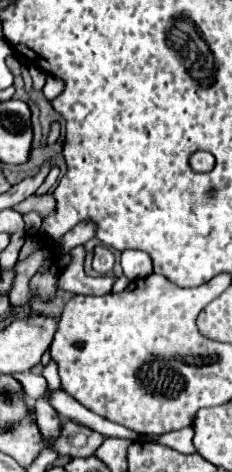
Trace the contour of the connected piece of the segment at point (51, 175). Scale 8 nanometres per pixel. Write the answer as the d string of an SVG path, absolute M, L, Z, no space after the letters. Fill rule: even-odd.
M58 167L51 168L44 183L40 186L40 188L38 188L38 192L36 192L36 196L42 196L42 194L46 194L46 192L50 192L50 189L56 183L59 174L60 174L60 170Z

